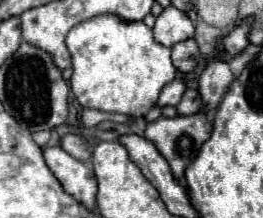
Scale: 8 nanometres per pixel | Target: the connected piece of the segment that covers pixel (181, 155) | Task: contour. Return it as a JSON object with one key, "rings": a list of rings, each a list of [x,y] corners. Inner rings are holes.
{"rings":[[[195,113],[195,115],[187,115],[187,117],[177,115],[177,117],[173,117],[173,119],[169,119],[169,117],[159,117],[157,121],[151,121],[151,123],[147,125],[145,137],[151,139],[151,141],[157,145],[159,153],[167,159],[173,177],[181,183],[181,181],[183,181],[183,171],[185,171],[185,167],[197,157],[203,141],[207,141],[207,137],[211,135],[211,129],[213,129],[213,125],[211,125],[211,121],[207,119],[205,113]]]}

